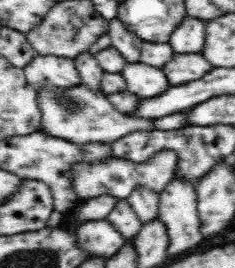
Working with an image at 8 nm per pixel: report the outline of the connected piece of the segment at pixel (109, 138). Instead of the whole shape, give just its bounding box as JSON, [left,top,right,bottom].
[36,84,157,144]

